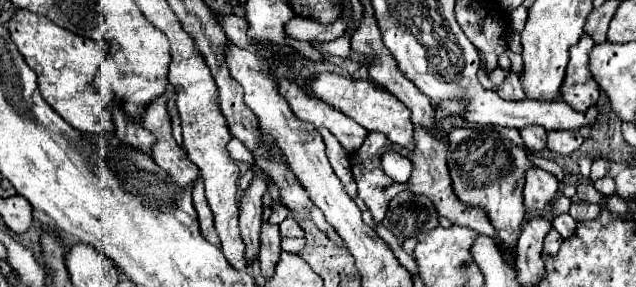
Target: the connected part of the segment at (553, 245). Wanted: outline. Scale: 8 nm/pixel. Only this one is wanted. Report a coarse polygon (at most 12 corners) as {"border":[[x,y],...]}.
{"border":[[552,229],[544,239],[544,253],[556,255],[562,237]]}

